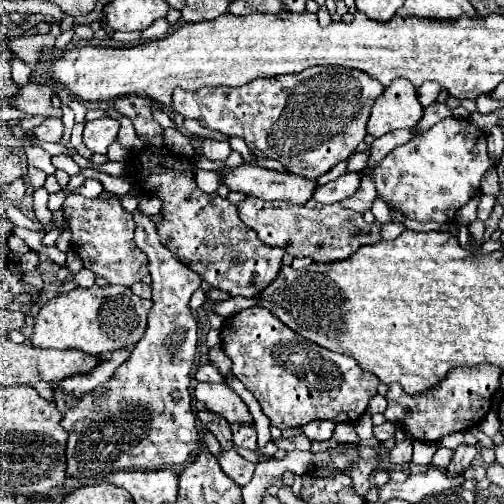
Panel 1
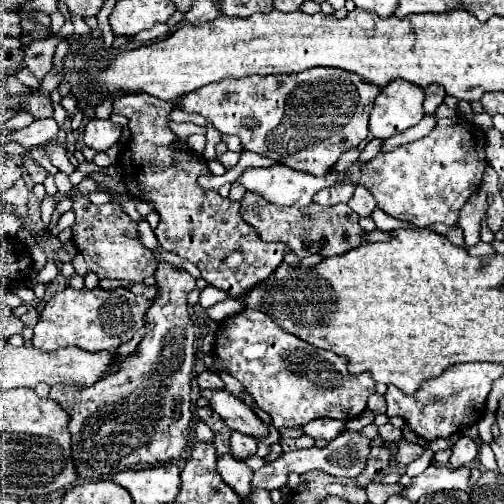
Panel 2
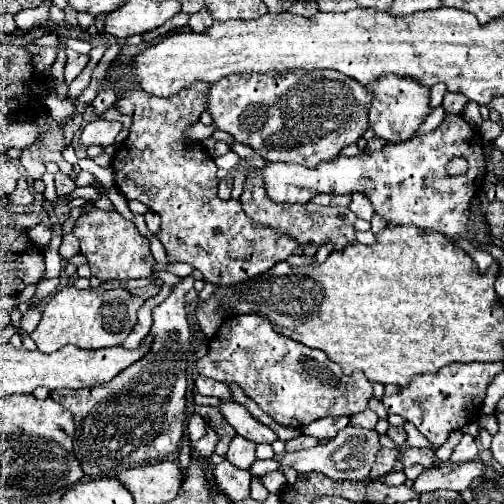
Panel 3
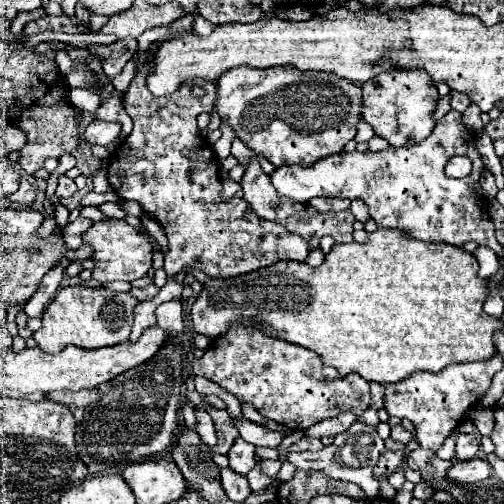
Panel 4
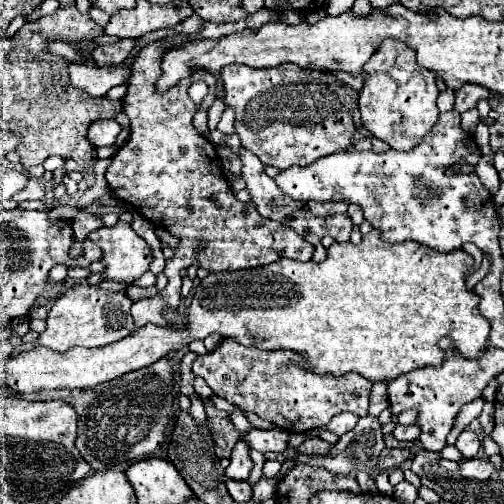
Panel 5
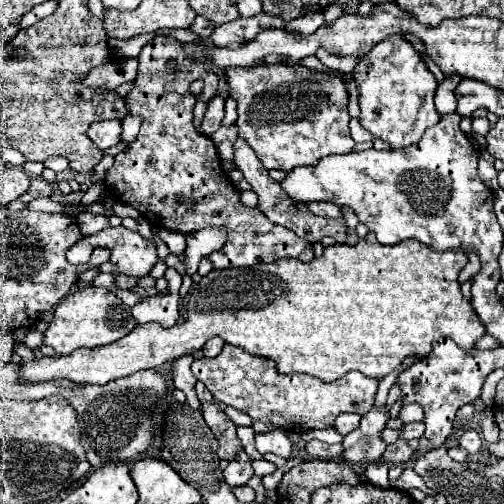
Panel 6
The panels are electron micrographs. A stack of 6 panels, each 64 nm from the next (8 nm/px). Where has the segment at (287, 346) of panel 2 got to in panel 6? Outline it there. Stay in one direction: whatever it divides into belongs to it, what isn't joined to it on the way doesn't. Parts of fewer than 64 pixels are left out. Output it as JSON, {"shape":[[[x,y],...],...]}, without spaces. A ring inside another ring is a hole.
{"shape":[[[226,344],[216,358],[194,360],[192,372],[218,402],[248,414],[252,420],[270,422],[272,426],[278,426],[286,432],[332,428],[336,416],[342,412],[356,412],[362,416],[368,414],[368,410],[374,406],[374,396],[380,382],[360,372],[348,372],[348,376],[330,384],[324,384],[322,380],[304,373],[295,372],[284,376],[276,370],[272,360],[252,356],[230,344]]]}

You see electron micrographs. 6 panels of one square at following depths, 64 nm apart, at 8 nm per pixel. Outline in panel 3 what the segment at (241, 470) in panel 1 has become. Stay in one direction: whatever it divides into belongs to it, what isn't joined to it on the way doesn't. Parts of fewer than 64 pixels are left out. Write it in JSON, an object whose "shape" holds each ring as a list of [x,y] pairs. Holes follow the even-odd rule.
{"shape":[[[224,460],[222,464],[218,464],[214,468],[214,476],[216,476],[216,482],[222,488],[222,492],[232,502],[240,502],[250,496],[250,480],[252,480],[250,472],[240,472],[240,468],[232,468],[232,464],[228,464],[228,460]]]}

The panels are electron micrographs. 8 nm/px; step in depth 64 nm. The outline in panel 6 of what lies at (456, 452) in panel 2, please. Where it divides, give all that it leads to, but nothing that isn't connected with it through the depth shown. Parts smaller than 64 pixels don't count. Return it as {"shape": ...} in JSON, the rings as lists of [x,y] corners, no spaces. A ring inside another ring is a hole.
{"shape":[[[466,430],[462,436],[460,436],[460,446],[468,450],[468,454],[476,454],[482,446],[482,440],[478,436],[478,432],[474,430]]]}

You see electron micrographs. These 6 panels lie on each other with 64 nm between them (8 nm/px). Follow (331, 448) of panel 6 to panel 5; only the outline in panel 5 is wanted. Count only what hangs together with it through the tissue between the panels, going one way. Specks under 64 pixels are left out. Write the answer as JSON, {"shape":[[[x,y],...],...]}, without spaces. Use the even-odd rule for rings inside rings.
{"shape":[[[308,438],[308,440],[304,440],[302,446],[298,448],[298,453],[326,455],[332,447],[333,445],[320,438]]]}

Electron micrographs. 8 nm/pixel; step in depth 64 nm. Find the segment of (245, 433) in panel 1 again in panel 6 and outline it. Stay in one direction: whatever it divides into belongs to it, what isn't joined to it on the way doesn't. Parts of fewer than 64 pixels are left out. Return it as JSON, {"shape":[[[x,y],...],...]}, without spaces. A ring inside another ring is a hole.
{"shape":[[[240,452],[238,460],[232,460],[228,464],[228,468],[222,472],[224,480],[228,486],[236,488],[236,486],[244,486],[250,478],[252,478],[252,466],[250,466],[250,458],[246,452]]]}

